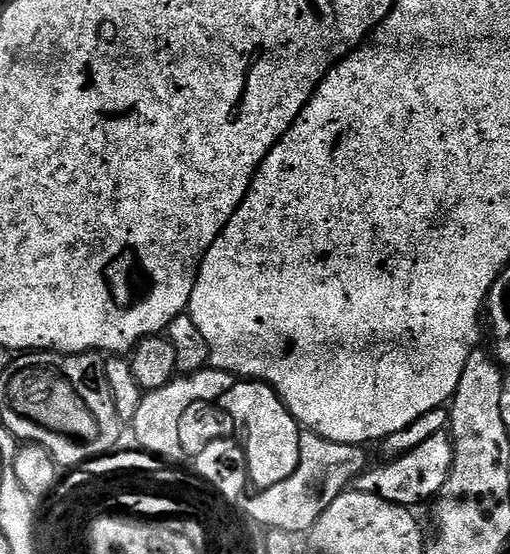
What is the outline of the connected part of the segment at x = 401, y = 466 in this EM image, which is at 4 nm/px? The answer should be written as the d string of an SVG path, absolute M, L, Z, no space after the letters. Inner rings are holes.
M445 431L428 438L419 446L399 457L391 459L390 463L376 468L366 469L353 482L353 489L384 498L388 502L396 503L409 508L437 497L451 474L454 461L454 445L451 437ZM374 468L374 469L373 469Z

